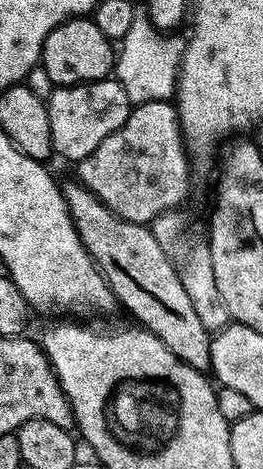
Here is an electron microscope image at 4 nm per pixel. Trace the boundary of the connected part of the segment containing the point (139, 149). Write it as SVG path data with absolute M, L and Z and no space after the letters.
M171 100L151 101L132 107L131 117L120 126L89 158L78 161L77 178L102 204L122 220L134 224L150 225L151 220L171 209L178 209L182 200L191 192L191 160L187 141L183 139L179 112Z

